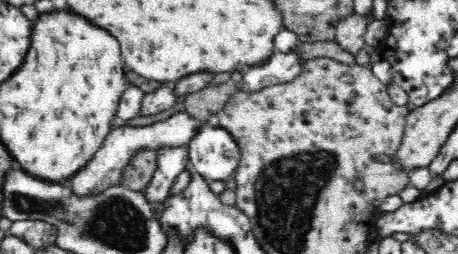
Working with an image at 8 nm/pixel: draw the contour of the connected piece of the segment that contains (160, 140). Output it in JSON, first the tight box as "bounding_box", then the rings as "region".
{"bounding_box":[64,111,213,200],"region":[[[186,111],[174,113],[164,121],[150,123],[149,125],[114,125],[114,131],[106,137],[103,147],[96,151],[96,155],[90,160],[90,163],[84,167],[84,171],[78,171],[69,181],[64,184],[70,190],[70,193],[82,200],[83,198],[96,197],[102,195],[110,187],[124,185],[124,171],[131,165],[132,159],[136,153],[143,150],[150,150],[156,153],[162,152],[167,148],[187,147],[189,142],[195,138],[201,131],[205,123],[213,123],[212,120],[203,121],[192,116]]]}

